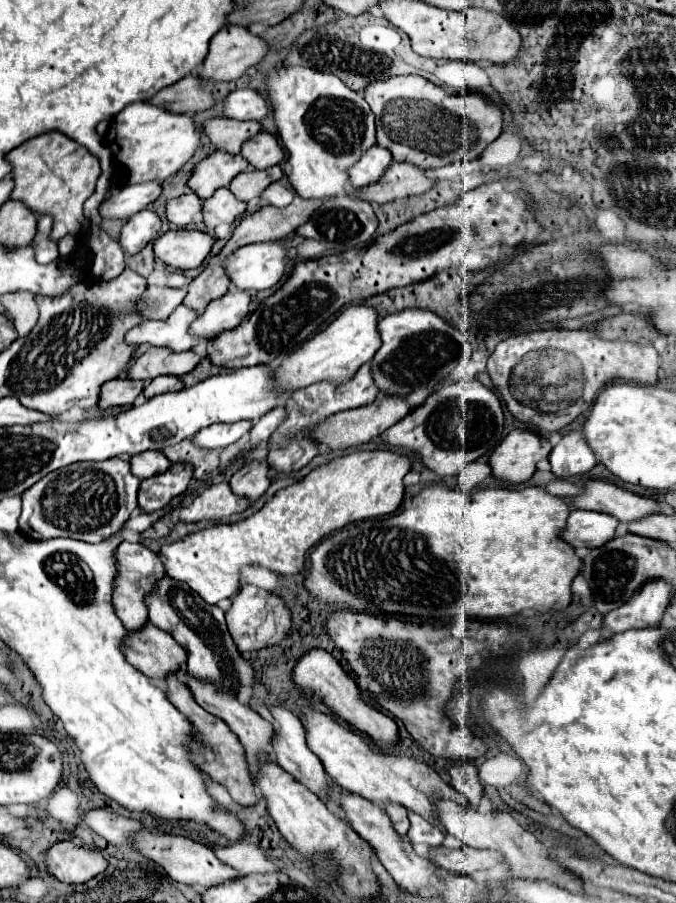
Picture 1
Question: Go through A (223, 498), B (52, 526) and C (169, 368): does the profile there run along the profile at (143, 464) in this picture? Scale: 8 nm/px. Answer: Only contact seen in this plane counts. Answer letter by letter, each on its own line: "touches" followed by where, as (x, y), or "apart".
A: apart
B: touches (132, 472)
C: apart

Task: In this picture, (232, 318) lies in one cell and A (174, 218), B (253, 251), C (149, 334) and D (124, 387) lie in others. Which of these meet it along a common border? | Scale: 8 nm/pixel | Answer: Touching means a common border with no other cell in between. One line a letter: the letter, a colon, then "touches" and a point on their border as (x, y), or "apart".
A: apart
B: touches (243, 288)
C: touches (195, 334)
D: apart

